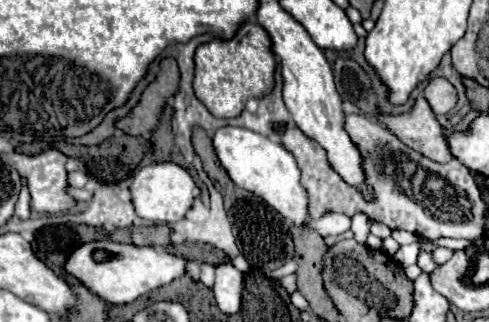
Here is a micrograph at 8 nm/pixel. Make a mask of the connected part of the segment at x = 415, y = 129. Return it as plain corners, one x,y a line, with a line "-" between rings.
416,99
416,105
408,115
380,115
378,121
386,125
404,145
412,147
424,157
438,163
448,163
452,159
444,127
438,123
426,99

